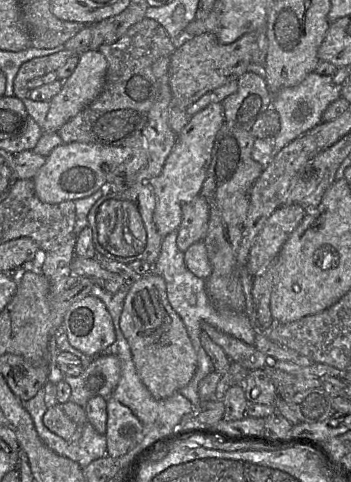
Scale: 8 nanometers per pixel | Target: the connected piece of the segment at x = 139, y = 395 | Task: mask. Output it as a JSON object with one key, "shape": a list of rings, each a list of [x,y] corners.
{"shape":[[[119,330],[115,331],[116,341],[105,351],[104,354],[116,355],[119,358],[121,364],[121,375],[116,388],[109,398],[113,398],[128,407],[140,422],[143,423],[143,425],[162,425],[166,429],[178,428],[182,417],[193,411],[190,401],[179,392],[175,392],[166,399],[155,399],[137,374],[131,349],[125,336],[122,332],[119,332]]]}

